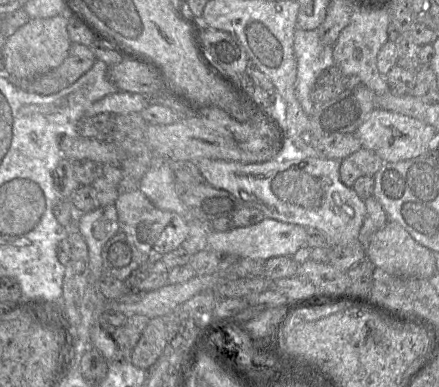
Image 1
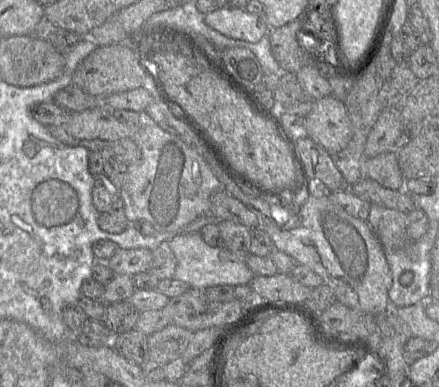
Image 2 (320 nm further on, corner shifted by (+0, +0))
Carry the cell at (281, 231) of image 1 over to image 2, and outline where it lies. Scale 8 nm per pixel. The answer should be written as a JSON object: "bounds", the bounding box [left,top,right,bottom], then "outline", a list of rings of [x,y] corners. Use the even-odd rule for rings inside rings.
{"bounds":[170,231,254,290],"outline":[[[185,231],[170,239],[170,248],[176,260],[174,278],[187,283],[191,288],[205,290],[217,285],[246,285],[250,284],[254,274],[245,260],[245,253],[235,253],[226,247],[208,245],[199,232]]]}

